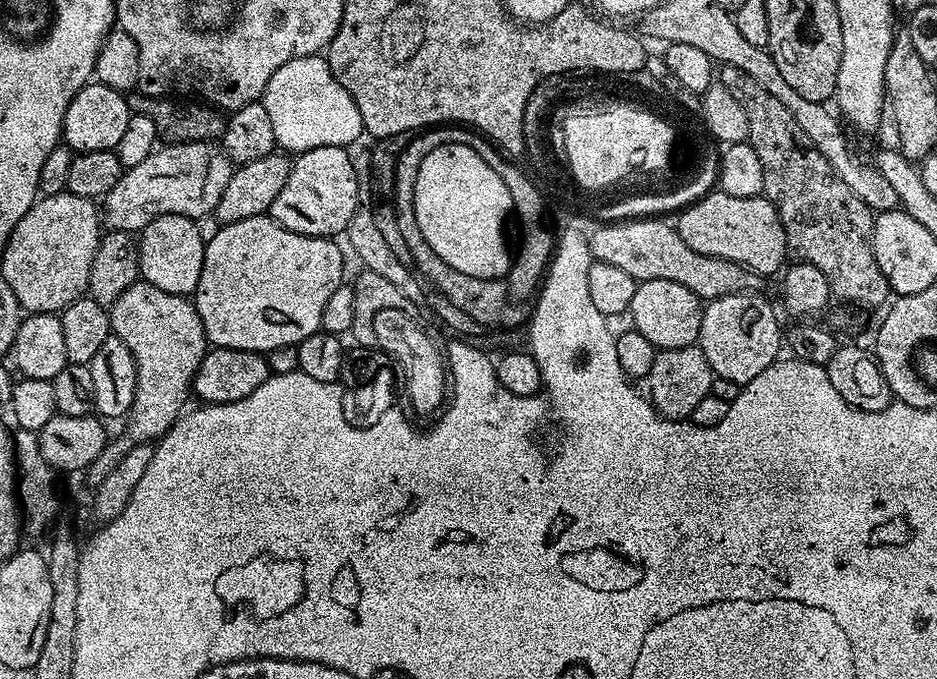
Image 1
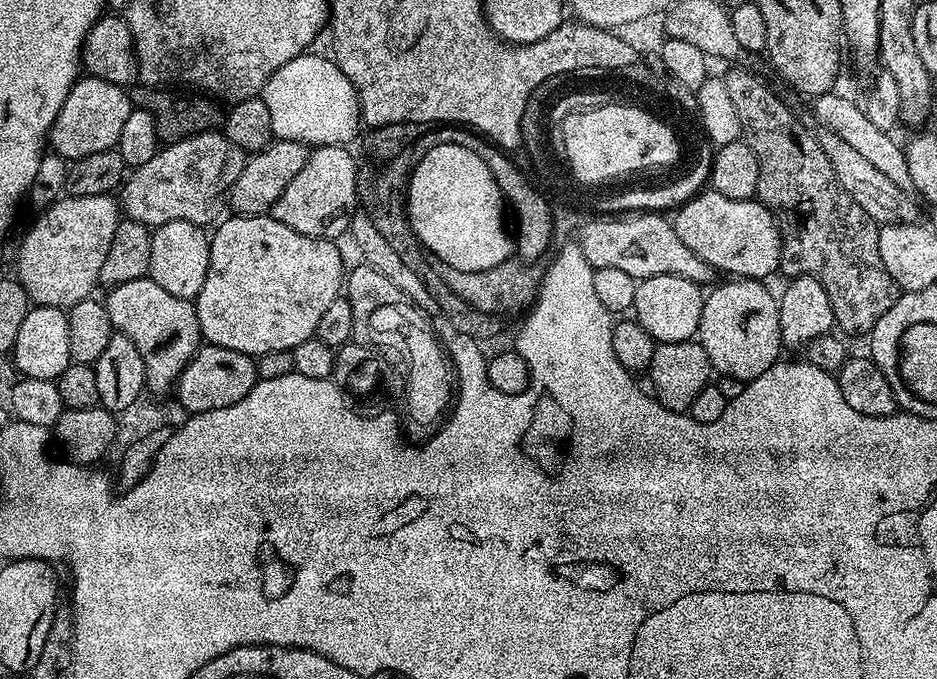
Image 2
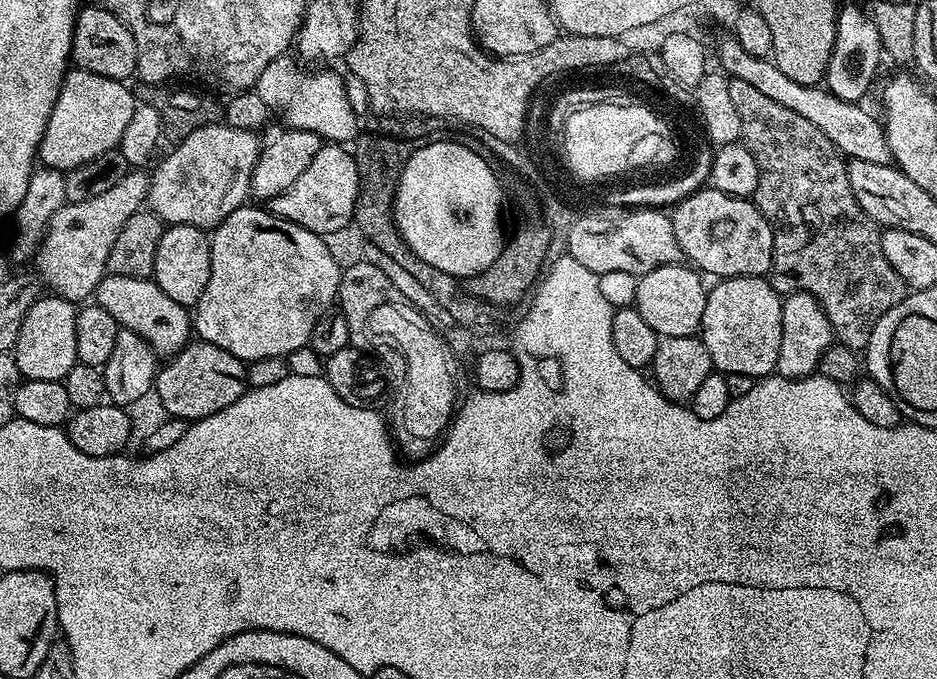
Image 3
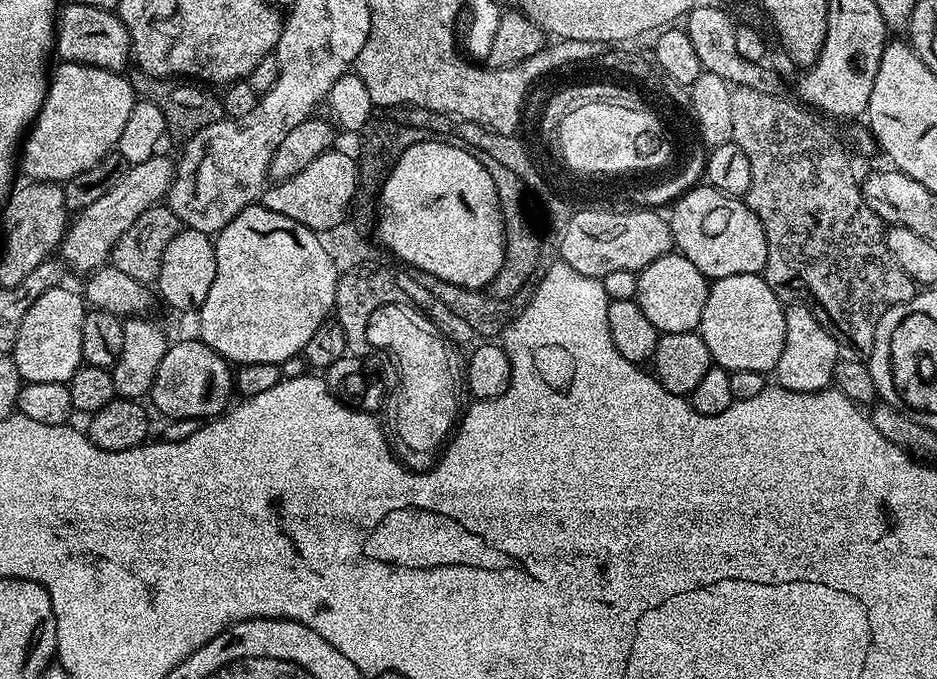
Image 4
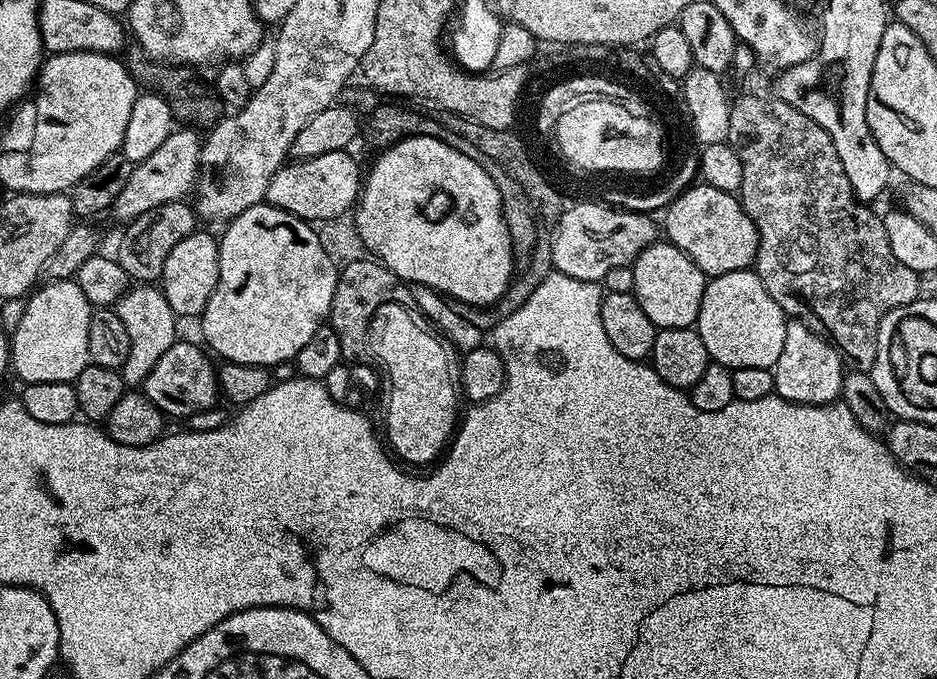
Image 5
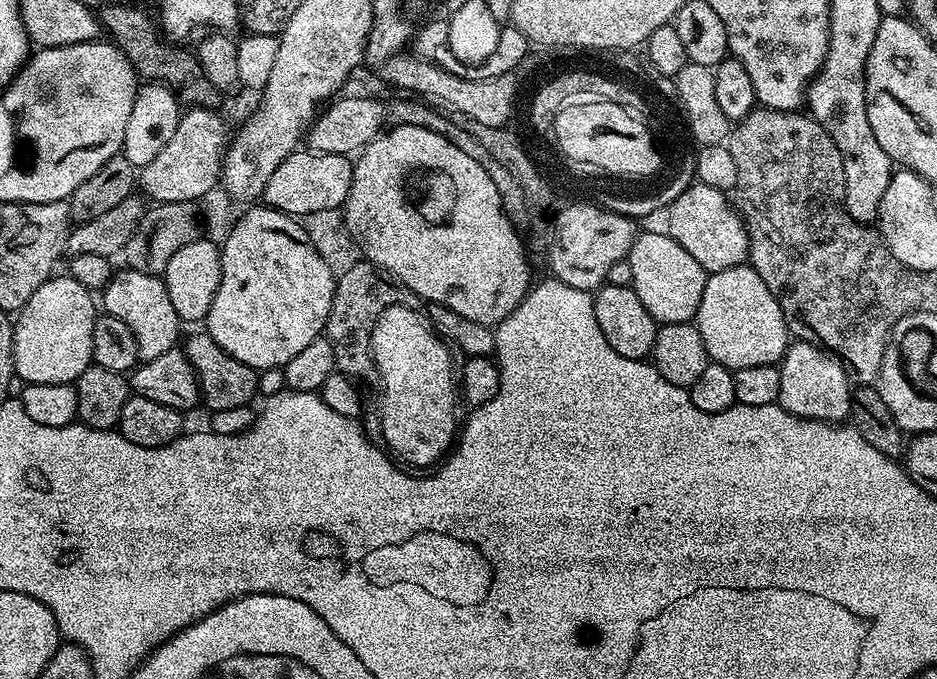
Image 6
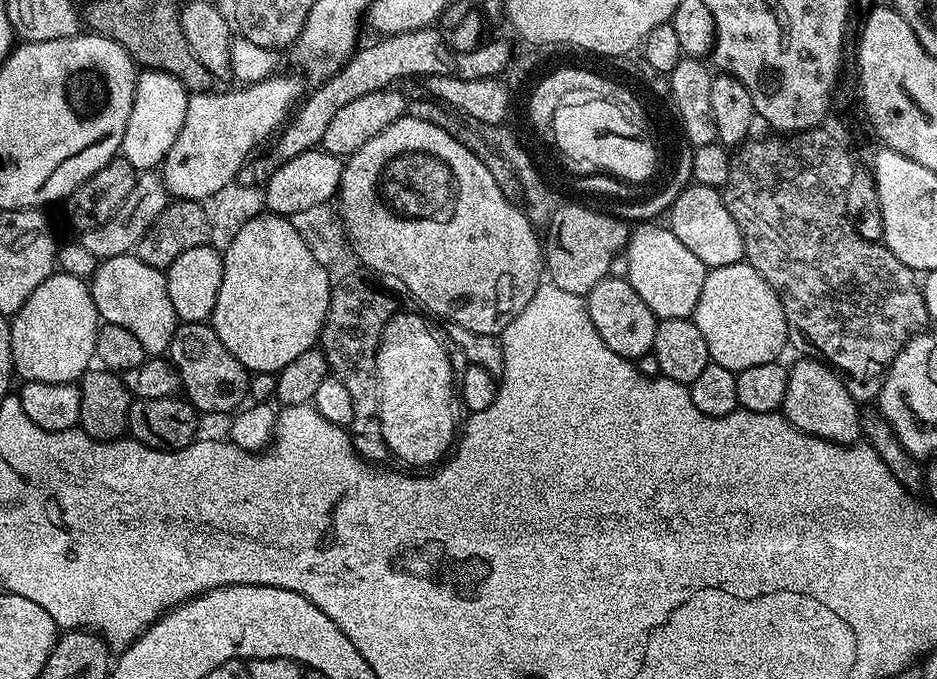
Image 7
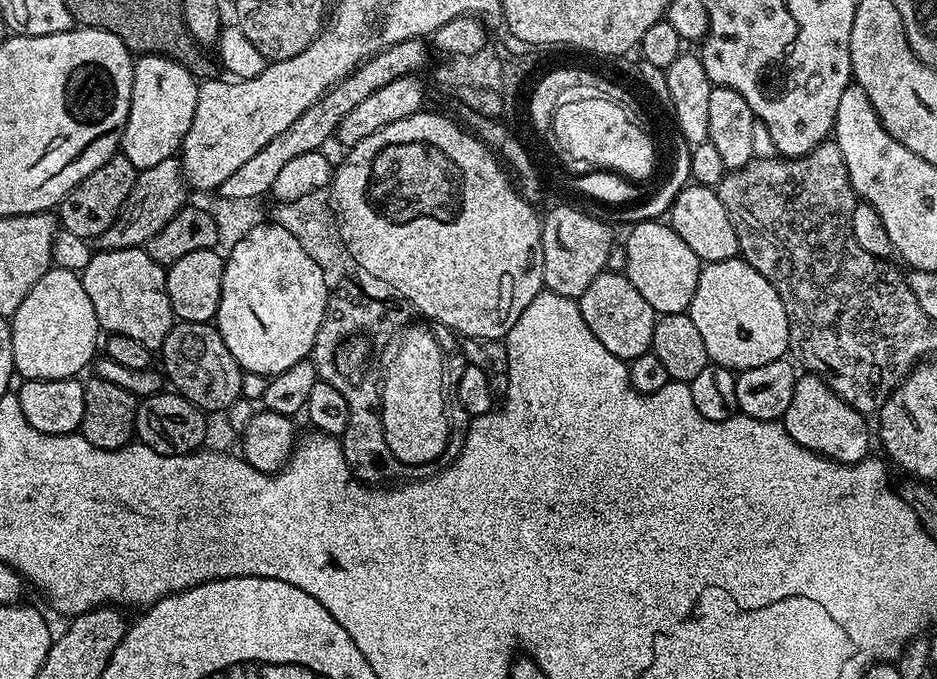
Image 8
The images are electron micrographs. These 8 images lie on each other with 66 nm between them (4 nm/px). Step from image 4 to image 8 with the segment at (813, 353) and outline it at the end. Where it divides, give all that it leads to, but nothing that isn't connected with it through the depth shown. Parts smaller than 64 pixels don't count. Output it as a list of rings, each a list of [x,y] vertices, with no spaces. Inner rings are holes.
[[[804,374],[794,386],[794,398],[786,406],[782,423],[786,434],[806,450],[816,452],[827,460],[836,460],[840,464],[857,464],[869,455],[868,424],[865,413],[849,406],[821,376]]]

